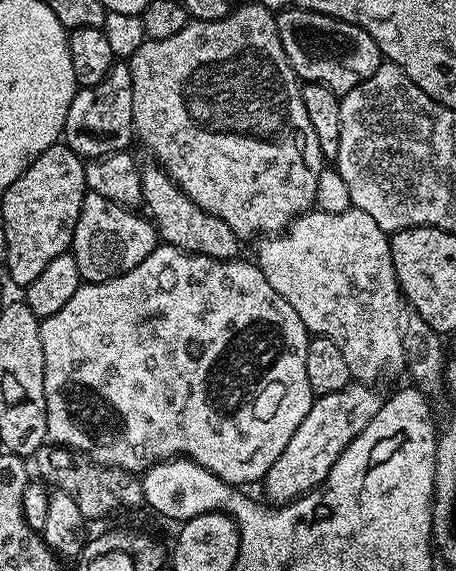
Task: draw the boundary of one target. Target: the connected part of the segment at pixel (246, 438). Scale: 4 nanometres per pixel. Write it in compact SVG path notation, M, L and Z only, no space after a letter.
M160 243L149 258L133 266L133 270L105 282L80 284L77 294L65 302L62 310L42 317L39 333L41 350L45 350L45 406L50 443L82 452L99 464L124 468L136 474L146 472L160 460L186 458L205 466L205 470L217 474L217 478L224 480L228 486L262 481L269 466L281 458L281 450L289 446L289 438L297 434L297 426L305 422L305 414L309 414L311 409L313 393L305 370L309 333L305 322L297 318L297 310L293 310L293 306L289 306L289 302L285 302L273 286L269 286L258 263L251 261L250 264L243 259L214 260L208 256L192 256L171 244Z

